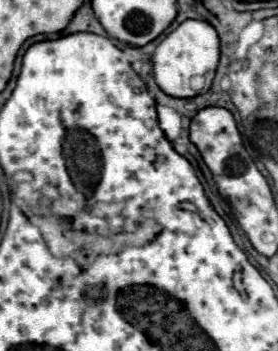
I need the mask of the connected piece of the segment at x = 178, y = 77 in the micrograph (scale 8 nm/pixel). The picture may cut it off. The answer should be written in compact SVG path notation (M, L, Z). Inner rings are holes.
M187 19L175 31L171 31L155 49L153 57L153 75L159 89L171 97L195 97L199 95L189 87L193 75L205 77L205 87L201 93L209 91L219 63L219 37L217 31L201 19Z

